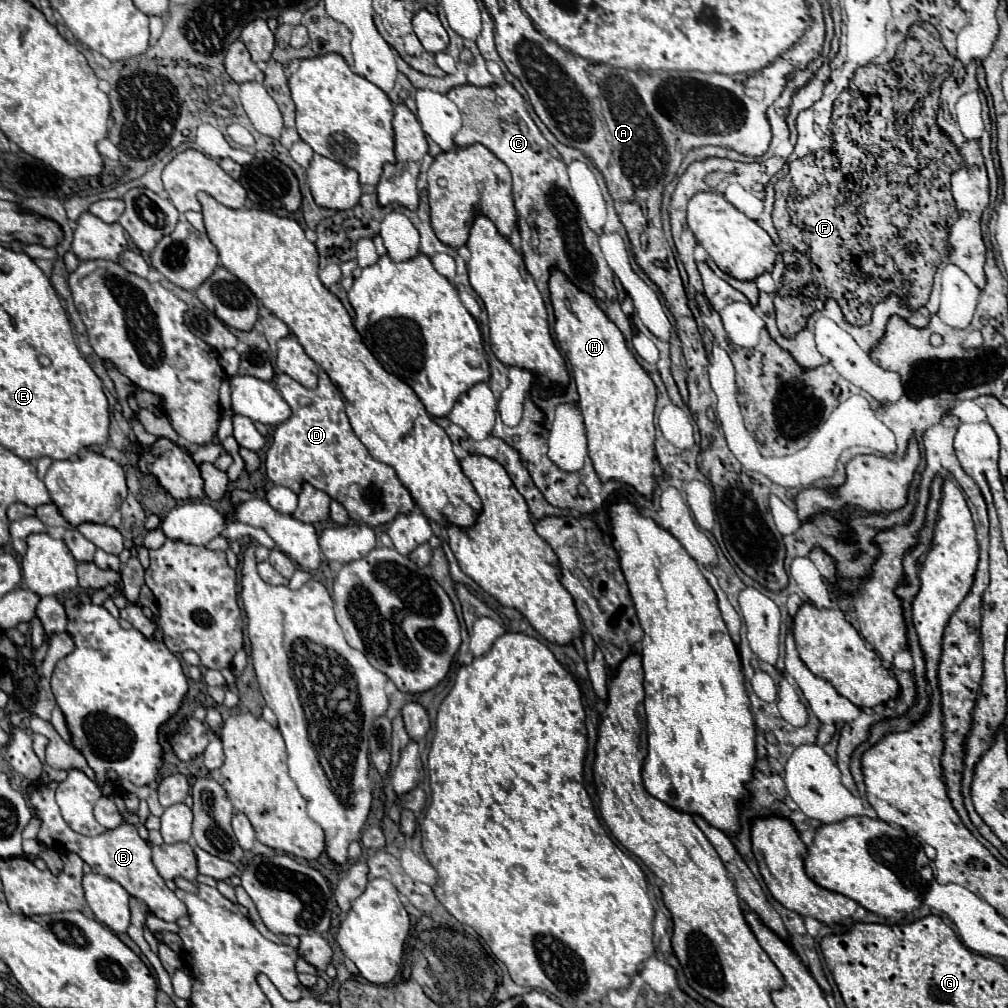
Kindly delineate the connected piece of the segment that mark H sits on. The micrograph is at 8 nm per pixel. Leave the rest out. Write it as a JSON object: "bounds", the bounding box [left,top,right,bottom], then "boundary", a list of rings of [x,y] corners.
{"bounds":[548,268,656,498],"boundary":[[[558,268],[548,280],[554,308],[554,332],[572,364],[580,396],[580,412],[588,436],[588,452],[600,480],[620,480],[650,498],[654,488],[654,404],[656,386],[638,364],[618,326],[598,308],[592,296],[574,288]]]}

